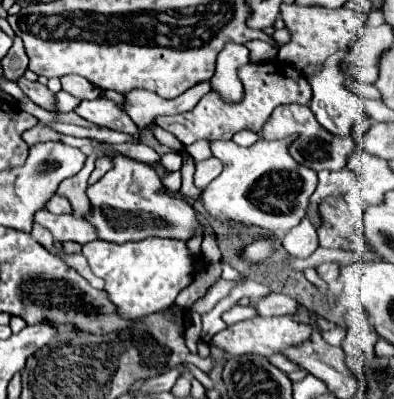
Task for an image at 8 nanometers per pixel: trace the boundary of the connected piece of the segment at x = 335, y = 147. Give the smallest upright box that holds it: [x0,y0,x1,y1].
[263,104,355,172]

